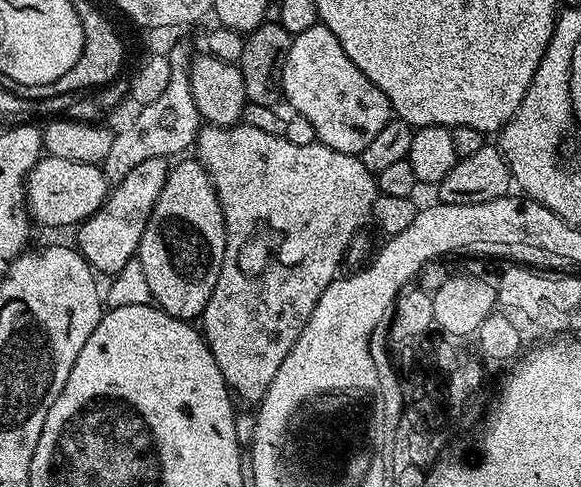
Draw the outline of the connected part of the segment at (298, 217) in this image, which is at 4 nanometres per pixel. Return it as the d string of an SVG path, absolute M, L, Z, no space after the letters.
M247 123L200 127L193 152L213 182L227 235L221 274L203 311L201 331L228 389L251 404L247 406L255 406L267 393L273 374L277 374L289 350L293 350L317 298L336 279L335 271L355 231L369 224L377 180L358 155L350 156L318 142L293 146L286 136L274 136Z

